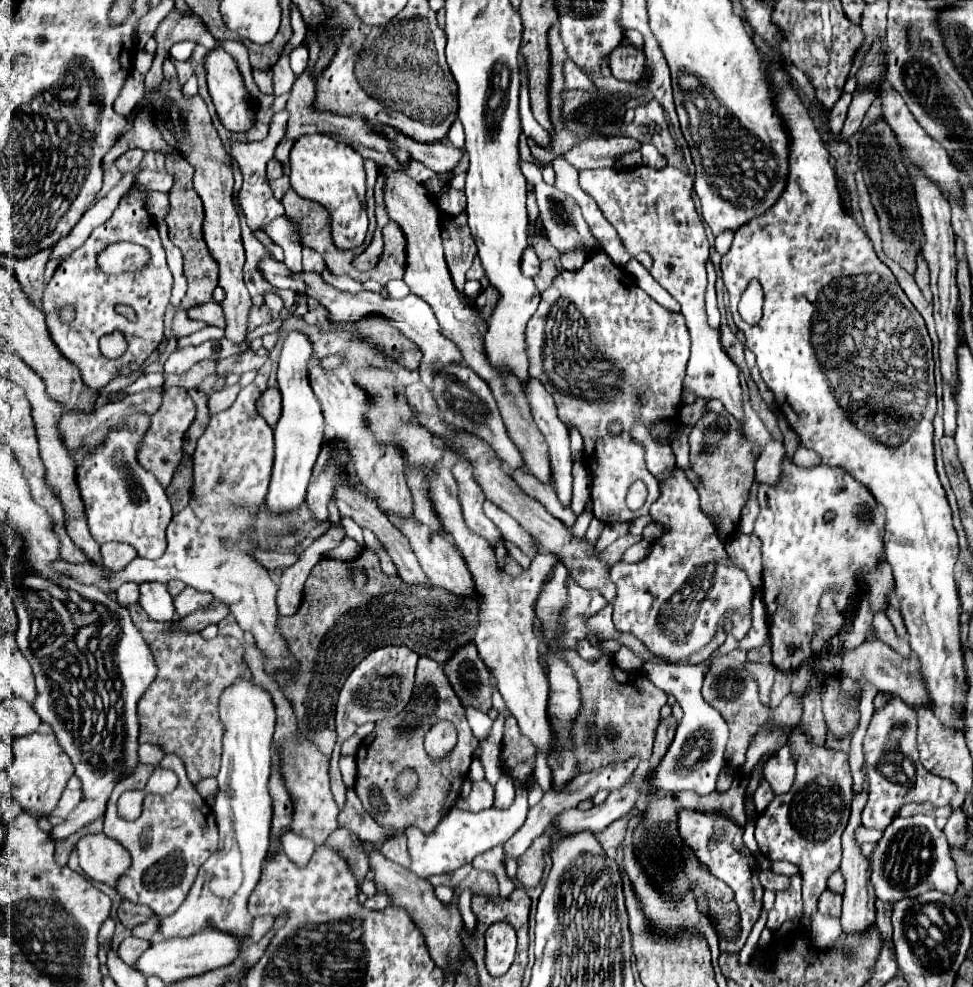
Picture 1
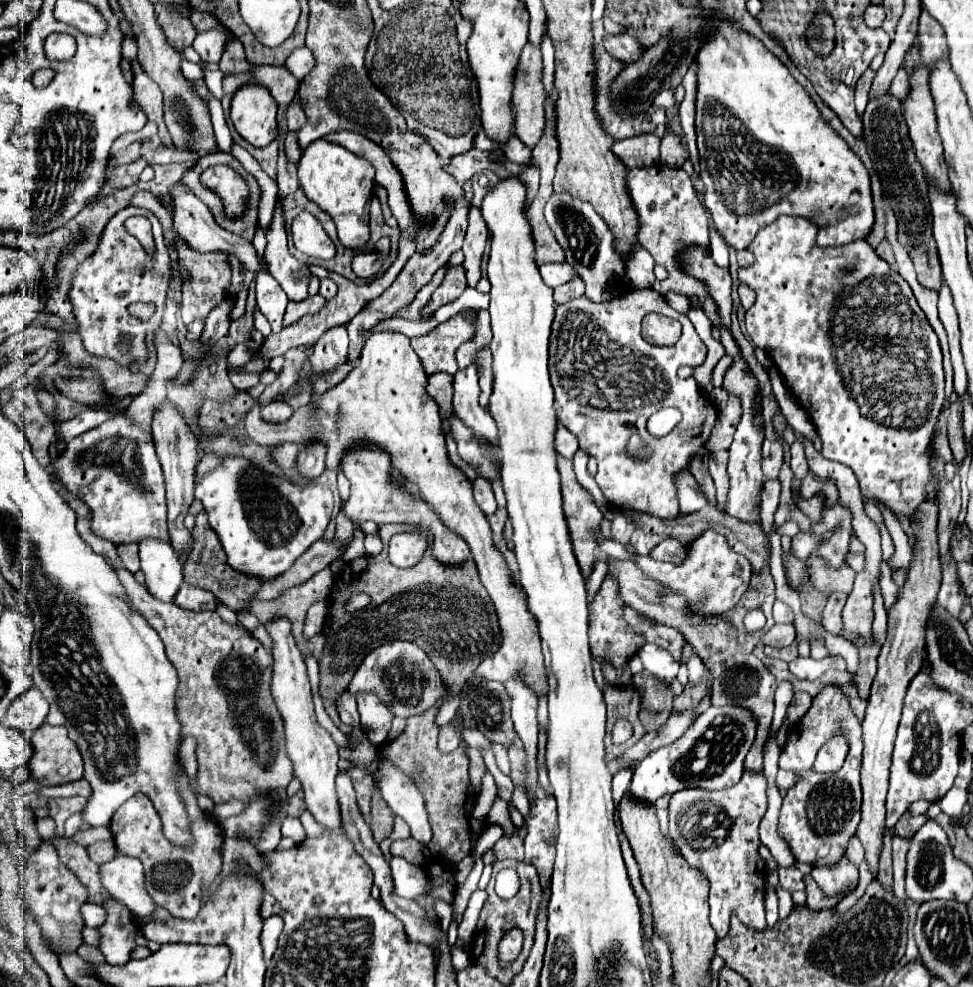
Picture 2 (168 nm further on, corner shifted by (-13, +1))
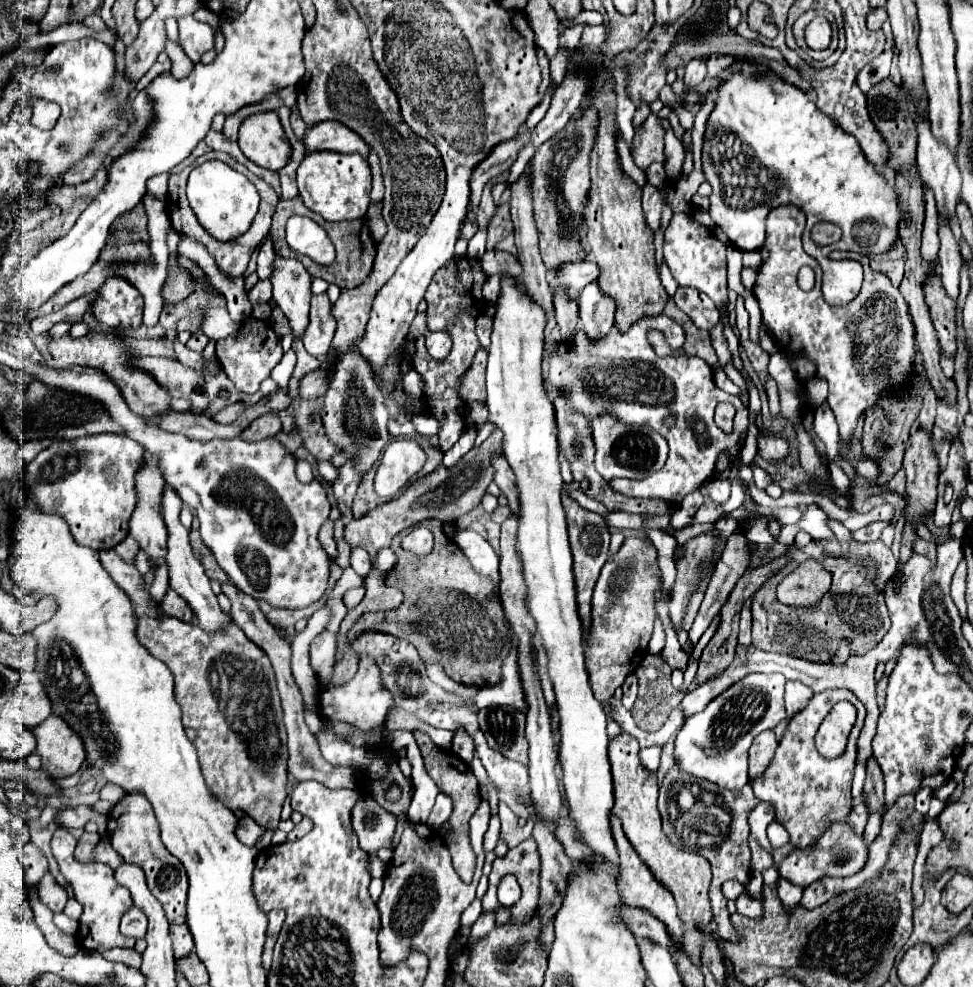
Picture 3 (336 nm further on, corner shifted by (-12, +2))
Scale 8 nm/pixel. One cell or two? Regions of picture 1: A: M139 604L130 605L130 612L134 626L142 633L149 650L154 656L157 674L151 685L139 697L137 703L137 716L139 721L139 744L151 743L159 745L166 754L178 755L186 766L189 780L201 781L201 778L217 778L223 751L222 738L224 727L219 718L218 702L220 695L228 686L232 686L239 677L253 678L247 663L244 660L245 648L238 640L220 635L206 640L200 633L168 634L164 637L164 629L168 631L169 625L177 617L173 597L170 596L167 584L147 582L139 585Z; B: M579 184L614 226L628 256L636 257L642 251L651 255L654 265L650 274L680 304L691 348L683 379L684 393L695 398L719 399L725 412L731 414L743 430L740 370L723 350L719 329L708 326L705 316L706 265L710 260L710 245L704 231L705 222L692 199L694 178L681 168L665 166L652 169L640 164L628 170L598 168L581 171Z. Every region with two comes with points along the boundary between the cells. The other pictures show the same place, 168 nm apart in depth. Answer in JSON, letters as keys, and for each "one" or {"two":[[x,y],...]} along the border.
{"A":{"two":[[139,603],[140,608],[152,620],[168,625]]},"B":"one"}

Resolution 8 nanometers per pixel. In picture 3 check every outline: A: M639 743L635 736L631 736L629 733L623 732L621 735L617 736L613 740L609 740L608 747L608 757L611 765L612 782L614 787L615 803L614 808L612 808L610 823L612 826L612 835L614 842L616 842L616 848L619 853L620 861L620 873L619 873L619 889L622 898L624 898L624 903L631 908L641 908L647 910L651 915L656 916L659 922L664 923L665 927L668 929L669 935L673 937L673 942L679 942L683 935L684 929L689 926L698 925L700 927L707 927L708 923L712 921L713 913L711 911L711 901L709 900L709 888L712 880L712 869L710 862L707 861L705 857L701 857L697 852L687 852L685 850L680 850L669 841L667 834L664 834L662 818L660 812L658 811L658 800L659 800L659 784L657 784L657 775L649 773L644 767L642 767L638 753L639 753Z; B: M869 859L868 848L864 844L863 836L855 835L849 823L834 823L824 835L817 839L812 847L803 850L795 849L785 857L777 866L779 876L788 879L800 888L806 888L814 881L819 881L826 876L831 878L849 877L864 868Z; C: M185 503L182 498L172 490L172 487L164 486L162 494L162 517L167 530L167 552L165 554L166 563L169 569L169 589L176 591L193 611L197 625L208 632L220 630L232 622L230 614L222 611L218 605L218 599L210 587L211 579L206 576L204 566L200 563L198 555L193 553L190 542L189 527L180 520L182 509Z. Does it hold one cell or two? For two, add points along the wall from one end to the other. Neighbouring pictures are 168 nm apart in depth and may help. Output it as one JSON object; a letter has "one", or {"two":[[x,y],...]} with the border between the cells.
{"A":{"two":[[611,814],[619,819],[625,837],[649,871],[674,899],[676,914],[687,924]]},"B":"one","C":"one"}

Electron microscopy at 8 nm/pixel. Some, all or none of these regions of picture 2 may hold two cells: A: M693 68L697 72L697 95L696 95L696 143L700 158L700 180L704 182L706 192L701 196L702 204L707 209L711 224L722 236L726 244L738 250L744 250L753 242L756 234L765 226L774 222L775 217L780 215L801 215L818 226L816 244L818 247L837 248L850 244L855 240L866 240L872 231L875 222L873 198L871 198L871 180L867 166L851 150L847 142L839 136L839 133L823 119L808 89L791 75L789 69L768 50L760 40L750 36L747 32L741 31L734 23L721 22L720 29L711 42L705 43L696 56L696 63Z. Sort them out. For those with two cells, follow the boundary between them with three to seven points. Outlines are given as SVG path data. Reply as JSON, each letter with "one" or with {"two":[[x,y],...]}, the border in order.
{"A":"one"}

